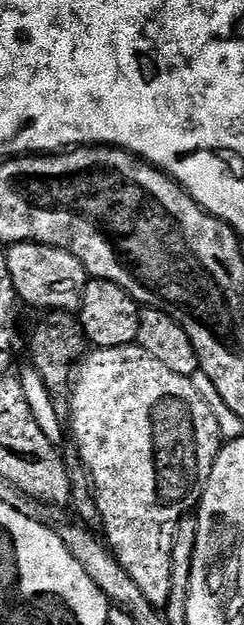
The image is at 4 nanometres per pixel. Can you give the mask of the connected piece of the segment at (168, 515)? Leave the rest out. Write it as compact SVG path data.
M137 345L99 347L91 350L77 364L76 378L70 388L68 431L69 434L70 431L74 434L78 455L82 458L82 463L86 466L91 481L94 482L94 499L98 502L98 515L102 518L103 529L106 530L105 542L117 557L118 564L122 566L124 573L128 573L128 577L132 577L132 581L136 581L140 593L144 593L144 597L148 597L150 604L159 609L166 608L172 593L172 581L170 580L172 577L172 545L176 537L178 522L187 518L201 503L202 494L206 492L208 485L208 477L212 477L212 465L224 446L220 425L216 421L216 413L212 413L212 409L208 409L208 401L204 401L204 397L200 397L193 378L180 373L172 373L172 369L167 369L161 361L156 361L156 357L152 357L152 353L148 353L143 347Z

